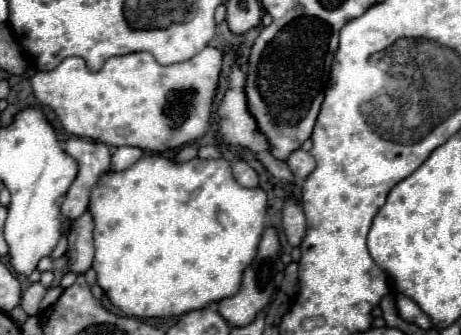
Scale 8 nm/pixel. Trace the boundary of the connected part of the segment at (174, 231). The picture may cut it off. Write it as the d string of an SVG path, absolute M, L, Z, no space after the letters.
M144 155L138 163L134 163L134 167L120 171L120 173L104 173L100 177L100 181L96 183L96 187L90 193L90 207L92 217L94 217L94 247L96 247L96 255L94 255L94 263L92 267L98 273L98 285L104 289L104 293L108 295L110 303L116 305L118 309L122 309L126 315L132 317L176 317L176 315L184 315L188 311L194 309L202 309L208 303L214 301L222 301L230 295L238 293L240 281L242 281L242 271L254 261L256 251L258 251L258 243L264 231L264 221L266 221L266 193L256 187L256 189L246 189L240 187L232 175L232 161L220 157L220 159L192 159L186 163L174 163L172 159L160 157L160 155Z

